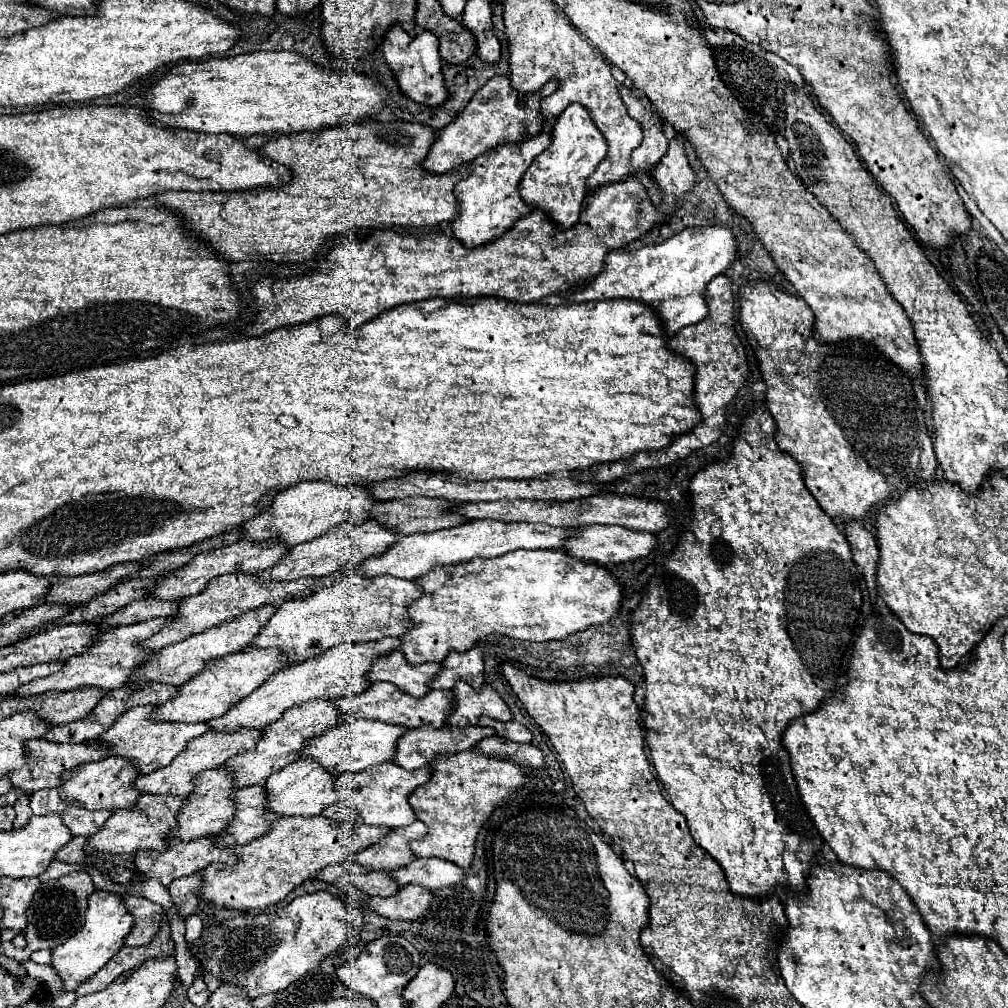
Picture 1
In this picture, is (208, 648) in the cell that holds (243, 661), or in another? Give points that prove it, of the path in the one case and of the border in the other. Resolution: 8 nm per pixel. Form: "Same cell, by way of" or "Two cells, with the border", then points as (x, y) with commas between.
Two cells, with the border (178, 687), (187, 684), (187, 681), (201, 674), (206, 670), (210, 662), (221, 660), (226, 656), (231, 656), (253, 647)

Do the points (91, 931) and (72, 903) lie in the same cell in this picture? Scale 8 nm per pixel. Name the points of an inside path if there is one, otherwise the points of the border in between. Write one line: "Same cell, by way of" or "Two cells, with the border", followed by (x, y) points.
Two cells, with the border (52, 951), (56, 946), (63, 944), (74, 936), (76, 932), (79, 932), (79, 929), (82, 929), (87, 910), (87, 899), (95, 891)

